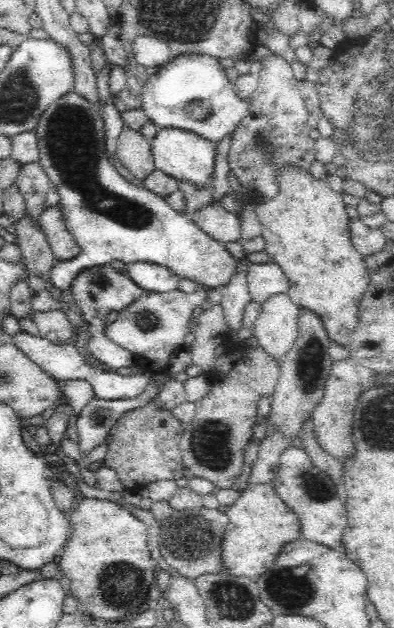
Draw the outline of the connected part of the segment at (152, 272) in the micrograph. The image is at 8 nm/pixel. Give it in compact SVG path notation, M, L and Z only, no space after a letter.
M149 263L127 266L126 274L143 292L167 294L177 288L178 278L166 268Z

